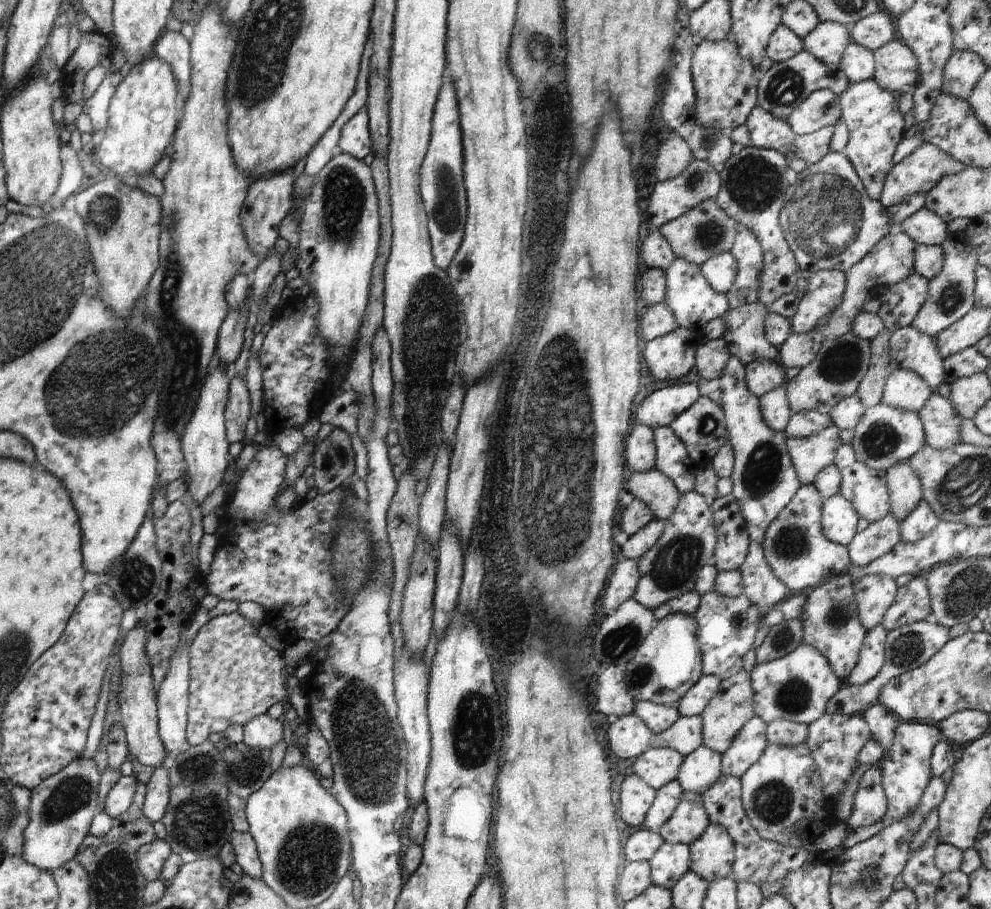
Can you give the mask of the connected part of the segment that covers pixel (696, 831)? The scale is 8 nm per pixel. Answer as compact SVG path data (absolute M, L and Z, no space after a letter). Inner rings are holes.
M683 791L680 804L672 813L670 820L667 820L657 833L664 842L689 846L704 834L710 823L704 810L702 795Z

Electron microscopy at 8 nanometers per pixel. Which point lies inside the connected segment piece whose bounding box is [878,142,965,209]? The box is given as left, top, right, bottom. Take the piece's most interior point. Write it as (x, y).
(921, 170)

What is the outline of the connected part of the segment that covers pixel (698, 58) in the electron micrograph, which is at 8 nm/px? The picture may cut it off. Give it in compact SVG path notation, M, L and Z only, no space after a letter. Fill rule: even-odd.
M730 38L710 42L703 40L698 46L692 47L693 56L691 62L692 80L696 91L695 116L698 124L706 128L724 130L744 125L752 109L757 106L757 82L754 77L754 65L750 60L742 58L738 52L738 45Z

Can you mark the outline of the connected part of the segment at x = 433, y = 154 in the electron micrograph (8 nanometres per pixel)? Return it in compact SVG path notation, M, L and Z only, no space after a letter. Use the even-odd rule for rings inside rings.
M444 77L442 88L437 96L434 116L431 122L431 139L422 166L420 167L419 191L424 210L428 217L428 236L434 264L446 270L454 258L463 239L464 225L468 214L464 180L464 151L460 113L454 84Z

